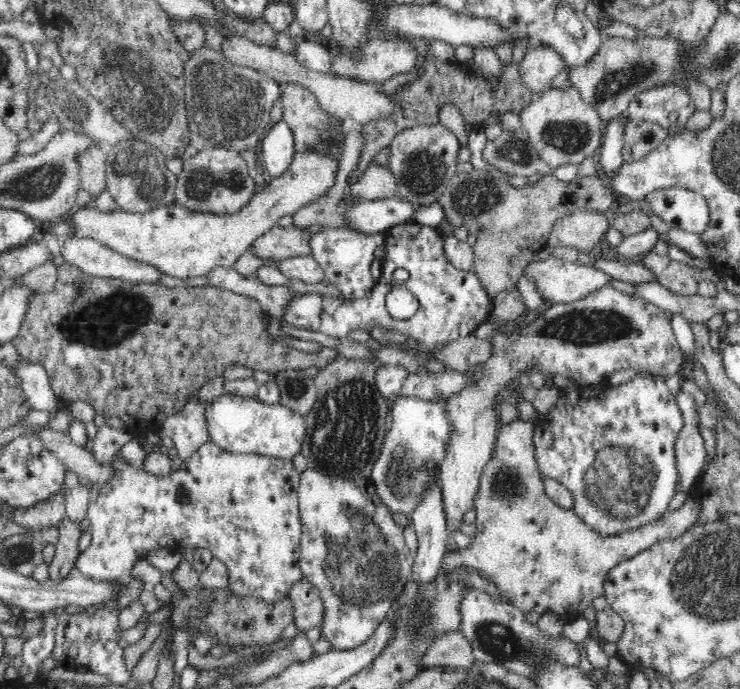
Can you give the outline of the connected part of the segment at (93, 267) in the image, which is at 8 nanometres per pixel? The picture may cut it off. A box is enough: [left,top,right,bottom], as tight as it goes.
[61,239,165,283]

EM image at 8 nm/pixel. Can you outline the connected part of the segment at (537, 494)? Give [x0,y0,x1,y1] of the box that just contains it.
[443,418,699,619]

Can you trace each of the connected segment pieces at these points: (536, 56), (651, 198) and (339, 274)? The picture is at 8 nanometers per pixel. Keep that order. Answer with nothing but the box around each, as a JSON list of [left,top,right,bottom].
[[518,43,566,96],[645,185,708,234],[310,227,384,301]]

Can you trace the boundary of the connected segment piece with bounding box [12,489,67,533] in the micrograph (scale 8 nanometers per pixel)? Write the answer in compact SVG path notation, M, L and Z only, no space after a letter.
M60 489L56 496L46 502L38 502L34 507L14 509L12 521L40 533L42 528L57 528L64 516L67 516L66 491Z

